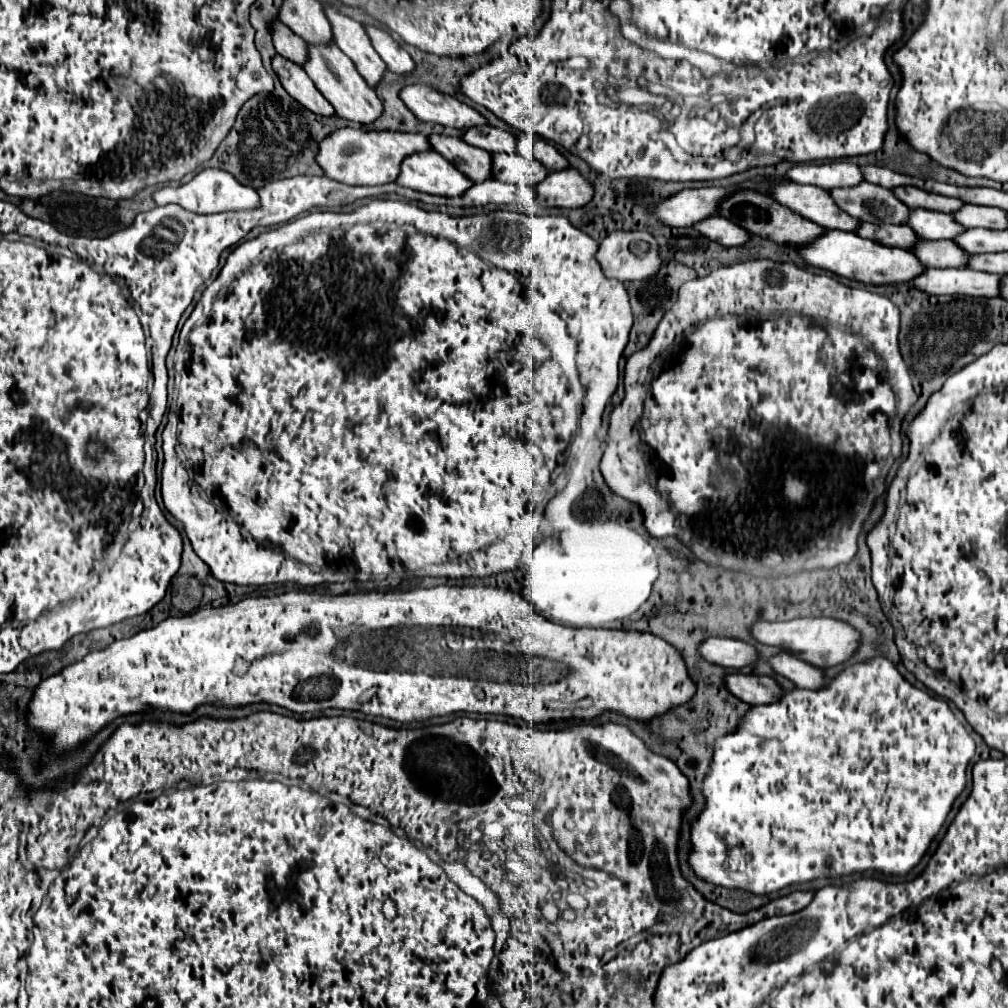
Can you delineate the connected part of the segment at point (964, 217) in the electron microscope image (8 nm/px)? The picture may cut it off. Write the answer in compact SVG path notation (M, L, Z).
M963 205L959 211L951 213L957 223L963 227L985 227L985 229L1007 229L1005 211L997 207L981 205Z

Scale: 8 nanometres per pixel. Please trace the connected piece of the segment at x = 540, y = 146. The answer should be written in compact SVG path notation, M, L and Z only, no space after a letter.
M535 139L533 155L547 171L559 171L563 167L569 167L567 159L551 143L547 143L545 139Z

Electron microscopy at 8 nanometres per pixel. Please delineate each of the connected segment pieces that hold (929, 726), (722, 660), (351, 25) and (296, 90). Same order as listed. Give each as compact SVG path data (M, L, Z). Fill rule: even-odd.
M871 657L867 661L855 663L851 667L845 667L817 691L795 687L791 691L785 691L783 697L779 697L775 703L765 705L765 709L763 705L751 707L733 733L725 733L715 739L711 765L705 779L701 781L705 809L691 823L689 865L701 881L725 889L745 889L753 895L769 895L795 883L809 883L813 879L839 879L863 871L881 871L887 877L903 877L921 863L955 799L967 787L967 765L973 753L975 741L967 729L961 727L947 701L913 687L899 673L897 665L887 657Z
M709 637L699 645L699 655L719 667L741 669L757 659L757 651L753 645L737 639L725 637Z
M327 3L323 9L325 9L325 15L333 29L333 41L337 43L339 49L343 49L343 53L347 57L351 57L351 61L361 71L365 81L371 87L375 87L379 83L379 79L383 77L385 63L371 47L371 41L369 41L365 29L355 19L345 17L335 5Z
M275 55L273 57L273 71L277 73L285 91L295 101L299 101L303 107L307 107L319 115L333 115L335 113L331 103L319 93L319 89L313 85L313 81L303 71L303 67L297 67L297 63L293 63L281 55Z

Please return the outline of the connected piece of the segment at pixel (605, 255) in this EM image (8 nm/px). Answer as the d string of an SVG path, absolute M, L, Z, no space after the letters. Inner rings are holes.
M613 231L599 243L597 261L601 263L601 269L607 277L619 279L619 281L637 281L653 275L659 269L659 253L657 243L647 231Z

